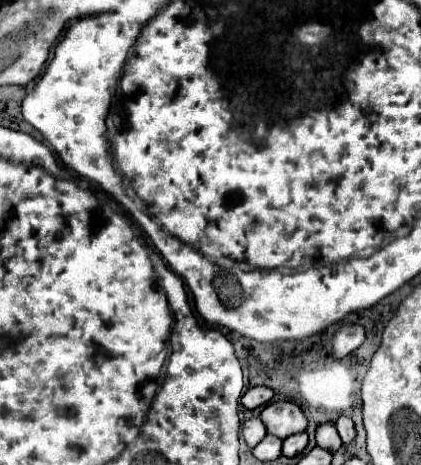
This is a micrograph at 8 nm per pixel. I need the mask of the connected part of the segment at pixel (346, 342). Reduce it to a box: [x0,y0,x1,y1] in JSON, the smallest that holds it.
[332,324,366,358]

